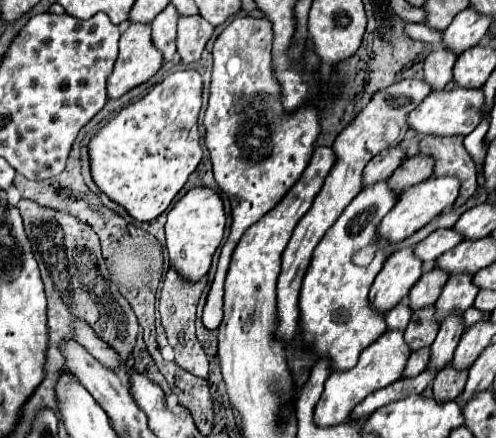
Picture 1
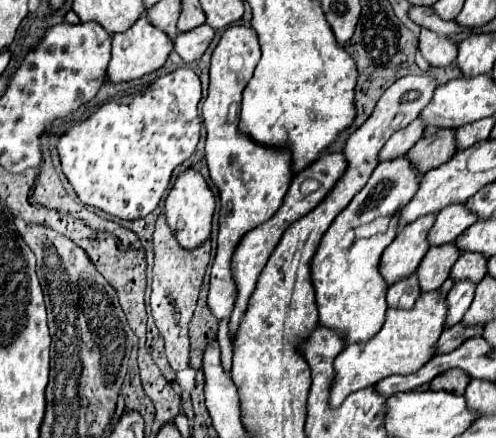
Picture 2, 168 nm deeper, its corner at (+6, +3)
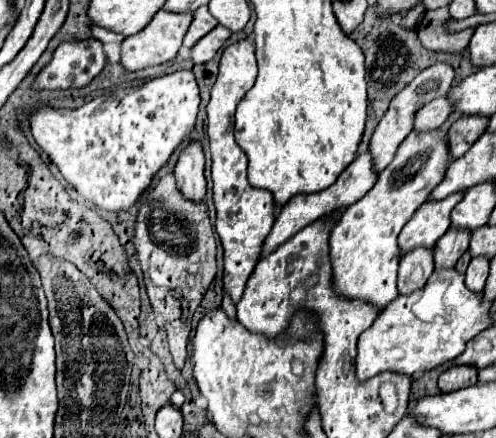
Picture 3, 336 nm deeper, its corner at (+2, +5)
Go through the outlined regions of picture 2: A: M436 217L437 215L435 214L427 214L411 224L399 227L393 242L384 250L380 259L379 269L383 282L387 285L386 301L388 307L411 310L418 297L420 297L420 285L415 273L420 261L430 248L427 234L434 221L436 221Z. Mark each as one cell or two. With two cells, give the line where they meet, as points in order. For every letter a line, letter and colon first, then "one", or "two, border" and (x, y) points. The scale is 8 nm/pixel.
A: two, border (414, 274), (409, 274), (387, 287)

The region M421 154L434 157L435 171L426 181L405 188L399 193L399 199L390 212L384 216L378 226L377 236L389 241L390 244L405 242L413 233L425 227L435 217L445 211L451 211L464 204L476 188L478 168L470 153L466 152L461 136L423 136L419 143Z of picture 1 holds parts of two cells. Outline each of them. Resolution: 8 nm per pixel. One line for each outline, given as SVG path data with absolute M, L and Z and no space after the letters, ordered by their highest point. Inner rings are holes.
M423 136L421 142L419 143L419 148L421 154L429 154L434 157L435 160L435 171L433 176L454 176L457 177L460 181L460 193L456 203L452 208L447 209L447 211L451 211L456 207L464 204L476 188L477 185L477 172L478 168L474 165L474 160L470 153L466 152L466 148L463 145L463 137L461 136Z
M432 176L426 181L405 188L399 193L399 199L390 212L384 216L378 226L377 236L389 241L390 244L405 242L413 233L425 227L435 217L452 208L460 193L460 181L454 176Z

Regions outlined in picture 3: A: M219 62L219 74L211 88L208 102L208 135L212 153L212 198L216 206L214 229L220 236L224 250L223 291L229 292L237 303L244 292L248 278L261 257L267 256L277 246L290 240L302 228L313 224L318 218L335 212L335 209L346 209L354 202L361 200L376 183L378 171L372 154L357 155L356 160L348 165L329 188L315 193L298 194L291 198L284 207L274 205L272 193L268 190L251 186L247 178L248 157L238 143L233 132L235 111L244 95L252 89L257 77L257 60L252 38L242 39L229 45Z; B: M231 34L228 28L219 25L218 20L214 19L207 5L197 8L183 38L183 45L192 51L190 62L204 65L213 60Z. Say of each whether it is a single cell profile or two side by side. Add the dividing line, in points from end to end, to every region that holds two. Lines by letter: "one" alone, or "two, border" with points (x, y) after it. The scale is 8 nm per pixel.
A: two, border (278, 208), (270, 231), (264, 238), (261, 256)
B: two, border (218, 25), (208, 31), (190, 48)

